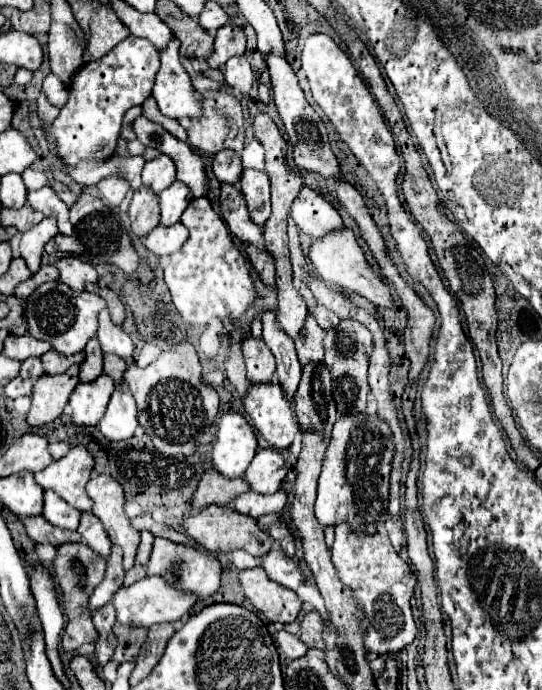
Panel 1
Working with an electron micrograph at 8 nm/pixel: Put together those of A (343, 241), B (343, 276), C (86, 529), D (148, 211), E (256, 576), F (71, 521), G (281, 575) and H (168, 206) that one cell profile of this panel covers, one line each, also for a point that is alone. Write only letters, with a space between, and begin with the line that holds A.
A B
C
D
E
F
G
H

